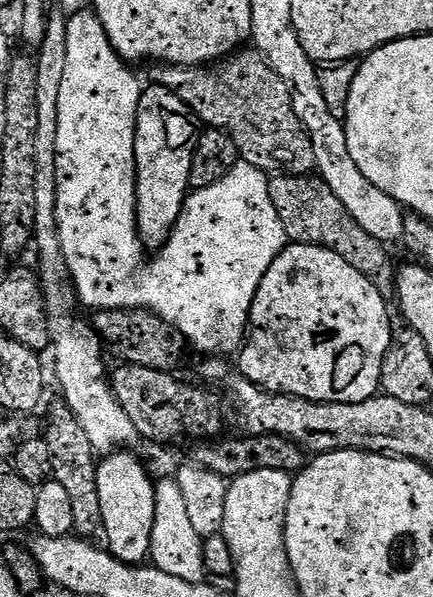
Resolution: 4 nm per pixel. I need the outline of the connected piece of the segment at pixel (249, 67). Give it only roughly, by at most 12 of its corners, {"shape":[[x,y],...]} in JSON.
{"shape":[[256,48],[148,80],[256,169],[314,172],[293,92]]}

